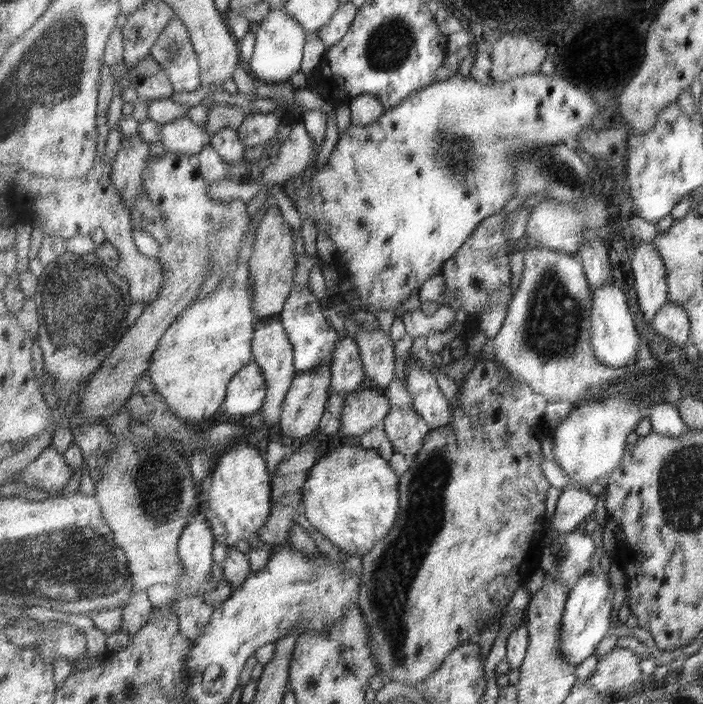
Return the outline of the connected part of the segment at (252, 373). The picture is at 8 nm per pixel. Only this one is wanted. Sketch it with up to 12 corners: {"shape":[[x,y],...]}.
{"shape":[[254,360],[231,380],[223,403],[233,418],[261,410],[267,383]]}

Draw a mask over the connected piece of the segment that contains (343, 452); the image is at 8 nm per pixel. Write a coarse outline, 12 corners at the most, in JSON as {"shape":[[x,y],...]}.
{"shape":[[341,446],[303,486],[307,519],[344,554],[383,540],[400,477],[377,449]]}

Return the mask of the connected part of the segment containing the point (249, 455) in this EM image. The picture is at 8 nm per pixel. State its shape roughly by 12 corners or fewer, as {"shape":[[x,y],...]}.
{"shape":[[247,444],[210,472],[216,542],[258,536],[273,506],[265,456]]}

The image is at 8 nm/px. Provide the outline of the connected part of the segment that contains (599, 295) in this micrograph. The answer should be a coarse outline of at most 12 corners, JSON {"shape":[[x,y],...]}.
{"shape":[[619,286],[592,292],[599,362],[629,369],[639,332]]}

